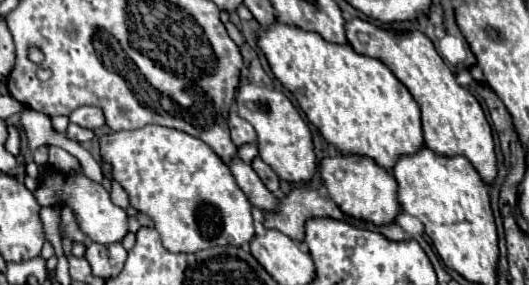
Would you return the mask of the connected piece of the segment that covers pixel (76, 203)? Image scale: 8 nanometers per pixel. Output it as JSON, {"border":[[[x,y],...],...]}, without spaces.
{"border":[[[48,167],[38,179],[38,185],[32,193],[42,207],[70,207],[76,217],[78,227],[94,243],[102,243],[102,245],[118,243],[128,233],[126,211],[116,207],[110,201],[110,193],[100,183],[88,179],[86,175],[74,175],[72,171],[64,173],[64,171],[56,171],[54,167]]]}

